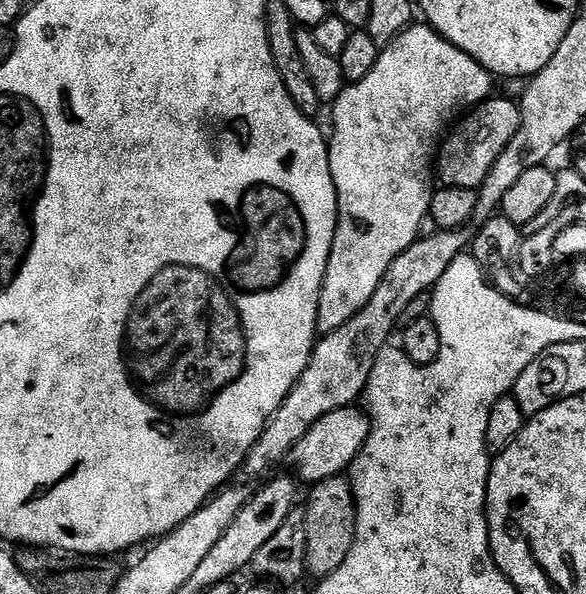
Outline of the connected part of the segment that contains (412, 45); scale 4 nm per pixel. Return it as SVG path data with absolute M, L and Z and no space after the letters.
M413 23L399 33L389 45L381 48L378 55L378 63L374 63L374 67L370 71L370 75L366 75L366 79L345 84L344 90L337 95L334 104L331 106L331 109L333 108L332 133L330 129L328 154L330 155L330 175L334 179L336 198L338 199L338 219L336 220L334 243L328 260L328 270L324 276L324 289L320 293L320 302L318 303L316 328L321 334L329 333L338 327L342 327L342 323L346 323L354 315L358 315L358 311L362 311L362 307L366 307L366 303L370 303L370 295L374 295L374 291L378 291L378 283L382 283L382 275L386 275L390 263L394 263L394 259L398 259L398 255L402 255L402 251L406 251L421 236L422 230L420 228L423 227L424 221L426 225L429 220L432 207L434 162L438 156L438 142L445 136L449 126L461 114L475 109L477 105L481 105L483 101L493 96L494 89L492 89L492 84L494 84L492 74L487 73L473 57L466 55L466 51L454 47L454 43L447 41L431 25Z

